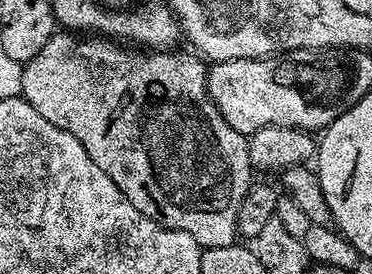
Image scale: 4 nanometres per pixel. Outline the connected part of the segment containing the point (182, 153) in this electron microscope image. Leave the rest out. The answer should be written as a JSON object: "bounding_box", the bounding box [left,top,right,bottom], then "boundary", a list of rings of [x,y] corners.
{"bounding_box":[21,33,255,249],"boundary":[[[55,33],[51,37],[51,41],[47,41],[47,45],[43,45],[43,49],[39,49],[39,53],[35,53],[35,57],[31,57],[31,61],[23,64],[21,95],[33,106],[35,113],[47,117],[47,121],[51,121],[51,125],[71,133],[71,137],[75,137],[75,141],[79,141],[83,145],[83,149],[87,149],[91,161],[95,161],[95,165],[99,165],[99,169],[103,169],[103,173],[107,173],[107,177],[111,177],[111,181],[115,181],[115,185],[119,185],[119,193],[123,193],[123,197],[127,197],[127,201],[131,201],[131,205],[135,205],[135,209],[139,209],[139,213],[151,217],[165,227],[176,231],[186,231],[188,235],[195,237],[195,241],[203,249],[226,247],[238,238],[237,214],[241,208],[241,202],[249,194],[250,186],[255,179],[249,156],[249,141],[246,136],[231,129],[231,125],[227,125],[227,121],[223,121],[219,109],[211,101],[206,64],[196,54],[193,54],[194,56],[176,55],[177,53],[173,49],[168,51],[134,49],[132,46],[122,45],[120,42],[104,37],[82,37],[77,33]]]}

